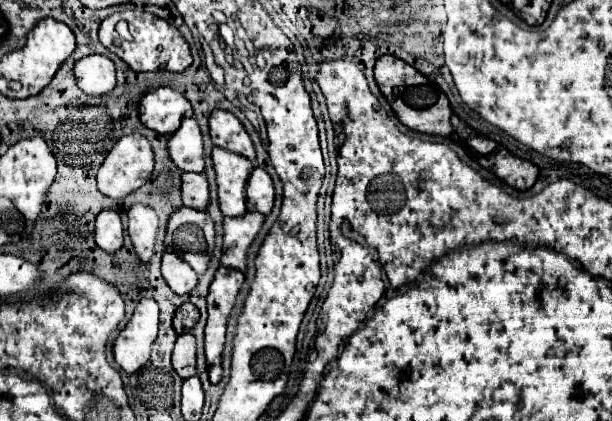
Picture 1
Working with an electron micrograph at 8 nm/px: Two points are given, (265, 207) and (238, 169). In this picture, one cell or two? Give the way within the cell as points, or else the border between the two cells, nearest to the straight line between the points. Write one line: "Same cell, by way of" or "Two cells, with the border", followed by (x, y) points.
Two cells, with the border (248, 211), (245, 198), (246, 185), (247, 180), (249, 179), (249, 174), (253, 171), (253, 168), (255, 166)

